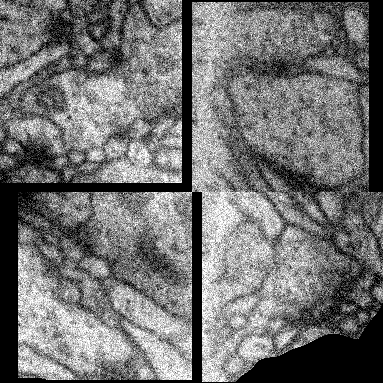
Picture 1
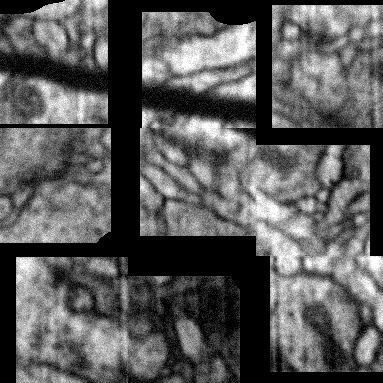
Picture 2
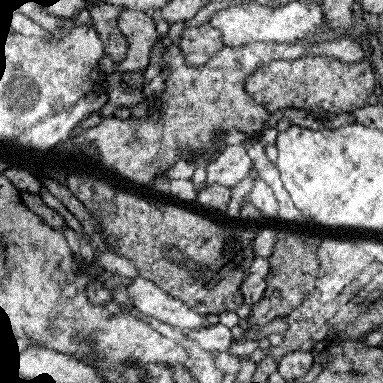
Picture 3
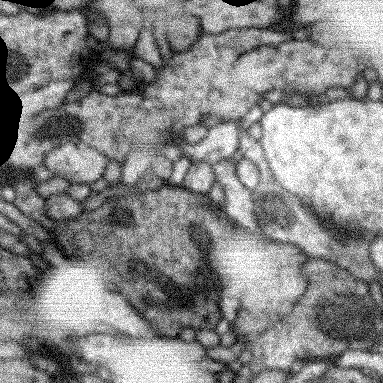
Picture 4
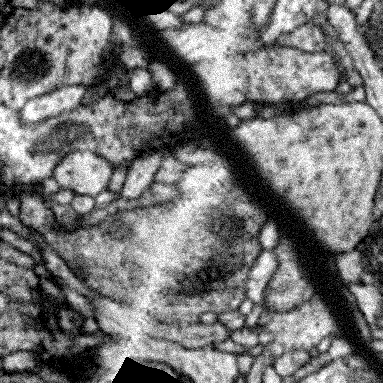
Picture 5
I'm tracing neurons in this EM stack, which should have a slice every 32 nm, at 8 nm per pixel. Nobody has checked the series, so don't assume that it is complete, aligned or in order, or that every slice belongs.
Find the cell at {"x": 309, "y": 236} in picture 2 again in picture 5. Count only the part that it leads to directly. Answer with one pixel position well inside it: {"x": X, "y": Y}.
{"x": 192, "y": 336}

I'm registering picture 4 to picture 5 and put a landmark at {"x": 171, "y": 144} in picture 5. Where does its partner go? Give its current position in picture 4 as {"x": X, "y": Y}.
{"x": 159, "y": 140}

